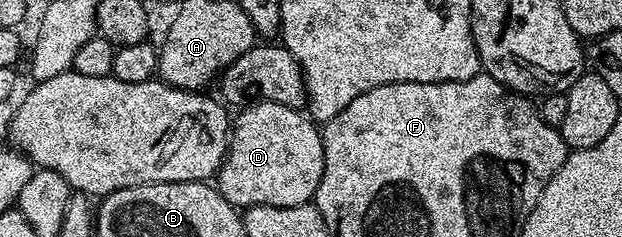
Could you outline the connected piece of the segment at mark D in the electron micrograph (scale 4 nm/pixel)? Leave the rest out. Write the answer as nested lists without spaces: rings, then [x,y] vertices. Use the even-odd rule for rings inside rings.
[[[261,100],[259,104],[251,104],[243,107],[239,116],[235,115],[232,120],[230,129],[230,148],[226,151],[226,156],[222,159],[222,165],[218,168],[216,177],[216,187],[222,197],[229,204],[233,204],[239,210],[255,208],[263,204],[264,206],[300,206],[301,204],[309,204],[314,199],[316,190],[320,186],[320,178],[324,174],[324,146],[322,145],[322,133],[319,125],[305,111],[297,108],[289,108],[288,106],[280,106],[276,102],[268,102]]]

